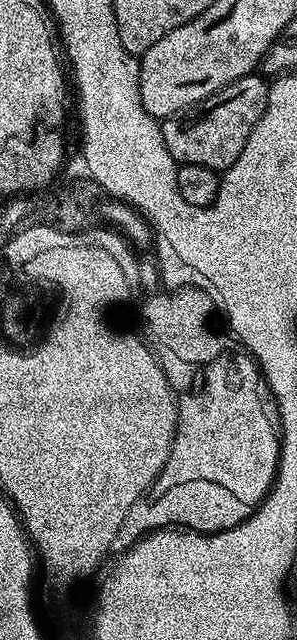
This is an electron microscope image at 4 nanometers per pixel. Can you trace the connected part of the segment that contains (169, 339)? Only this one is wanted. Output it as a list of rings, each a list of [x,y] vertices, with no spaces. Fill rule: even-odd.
[[[188,288],[180,290],[180,295],[158,291],[142,305],[140,321],[150,321],[150,325],[140,329],[146,339],[158,343],[160,353],[166,353],[170,361],[178,361],[178,365],[198,365],[198,361],[210,361],[210,357],[218,353],[218,337],[214,337],[214,329],[210,329],[213,313],[212,299],[201,291]]]

